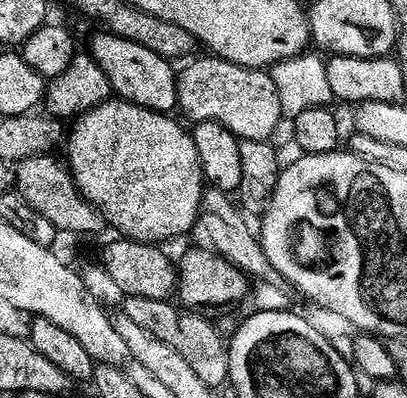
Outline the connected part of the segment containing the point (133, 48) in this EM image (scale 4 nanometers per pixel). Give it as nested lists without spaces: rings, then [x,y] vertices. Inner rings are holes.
[[[103,33],[92,43],[90,54],[106,72],[113,92],[125,102],[149,108],[160,114],[169,114],[179,106],[179,82],[173,64],[150,49],[126,38]]]

